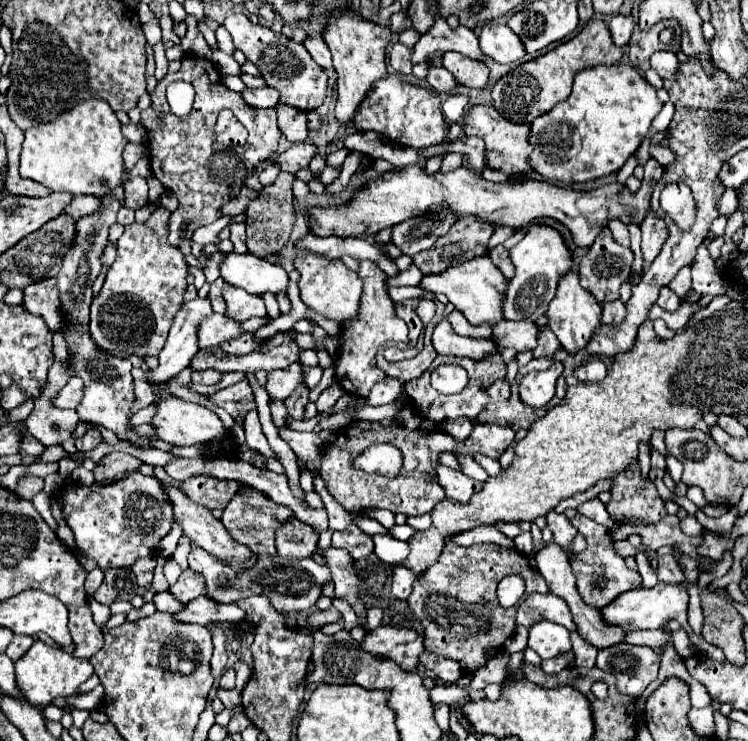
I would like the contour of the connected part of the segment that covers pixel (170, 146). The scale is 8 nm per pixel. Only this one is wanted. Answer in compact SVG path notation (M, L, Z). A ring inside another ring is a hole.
M184 55L182 69L158 81L150 99L152 99L152 105L146 111L142 111L140 123L148 131L146 145L150 149L150 171L180 201L180 207L170 217L170 237L168 237L174 243L174 247L178 247L180 225L184 221L190 221L188 231L186 231L186 237L190 239L194 229L216 221L220 217L222 205L230 199L228 197L230 185L232 183L244 185L246 175L256 165L260 165L266 159L272 159L272 155L278 149L278 139L282 137L282 133L276 123L276 109L250 109L250 105L242 101L240 93L234 93L228 87L224 87L222 77L216 71L212 61L194 57L194 55ZM172 81L188 81L196 89L194 107L184 117L176 117L168 107L166 87ZM224 107L230 109L234 117L248 131L248 139L244 147L240 149L224 149L214 139L214 125L216 125L218 113ZM158 117L160 117L160 123L158 123Z

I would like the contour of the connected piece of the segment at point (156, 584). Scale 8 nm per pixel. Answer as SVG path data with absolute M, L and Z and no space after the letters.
M157 557L157 566L154 571L152 585L142 595L145 602L152 601L156 593L161 593L168 590L169 584L163 573L163 567L164 563L166 563L166 559L172 559L172 557Z

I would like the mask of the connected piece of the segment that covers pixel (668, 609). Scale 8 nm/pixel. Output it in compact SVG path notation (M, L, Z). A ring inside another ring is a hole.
M658 583L654 589L632 589L632 591L626 591L620 597L616 597L610 605L600 609L602 619L606 623L618 625L626 633L628 631L638 631L638 629L660 629L666 621L676 619L676 621L680 621L680 625L687 631L689 640L696 647L697 652L718 662L725 661L725 655L720 648L710 645L704 641L702 636L693 633L688 625L687 611L688 593L686 593L686 589L682 589L682 585L672 585L672 583Z

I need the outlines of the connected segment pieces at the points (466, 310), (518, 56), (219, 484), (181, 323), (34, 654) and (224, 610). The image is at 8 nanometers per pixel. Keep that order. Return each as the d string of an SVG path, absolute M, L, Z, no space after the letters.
M488 255L474 257L470 261L462 261L460 265L450 267L442 273L424 275L420 279L418 287L426 289L430 293L444 293L448 297L448 301L456 307L456 311L460 311L468 319L470 325L480 325L486 321L496 325L498 321L502 321L502 299L504 299L508 281L500 273L500 269L490 261Z
M490 21L480 29L480 49L486 57L494 59L496 63L520 63L524 61L524 47L520 37L516 37L504 23Z
M196 475L186 481L180 481L180 489L194 501L208 509L226 509L230 499L246 489L248 485L242 481L218 481L210 475Z
M194 299L182 305L180 313L172 321L168 341L158 355L158 367L146 371L144 375L144 379L152 387L166 383L170 377L178 375L182 369L190 365L194 353L198 353L198 321L208 315L212 315L210 299Z
M36 639L32 649L28 649L26 655L14 663L14 669L16 669L16 685L22 697L34 707L46 707L56 697L74 695L78 685L84 683L94 673L94 667L88 659L72 657L70 653L64 653L60 647L44 645L40 639Z
M198 597L184 605L180 611L176 611L172 617L182 623L196 623L196 625L208 625L208 623L230 623L244 619L244 611L238 605L224 605L216 603L210 597Z

